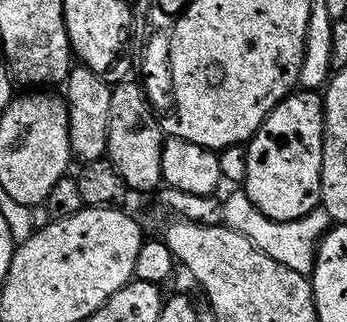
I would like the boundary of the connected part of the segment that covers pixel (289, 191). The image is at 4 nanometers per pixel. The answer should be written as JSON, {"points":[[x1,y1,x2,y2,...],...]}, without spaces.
{"points":[[295,89,289,95,285,95,272,110,268,113,268,117,256,129,256,133,245,144,246,160,248,161,248,169,246,170,246,182,244,190,252,204,262,214,266,214,268,218,275,219,278,222,290,222,293,219,304,218,311,210,317,208,322,202,322,146,324,145,324,109,322,108,323,96,317,90]]}

